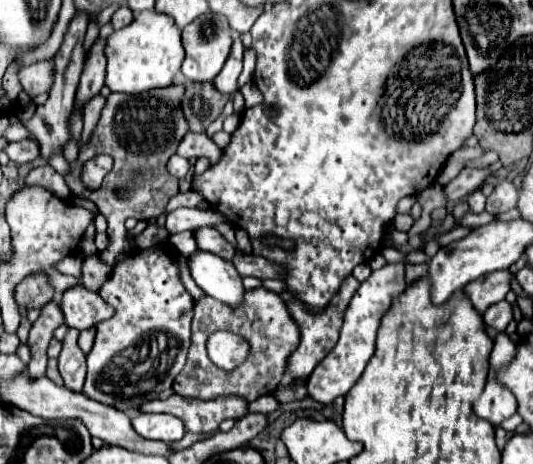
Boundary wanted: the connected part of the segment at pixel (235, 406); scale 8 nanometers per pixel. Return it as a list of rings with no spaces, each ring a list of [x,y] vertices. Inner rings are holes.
[[[171,395],[169,399],[161,401],[155,399],[153,403],[145,403],[141,407],[145,413],[171,413],[185,423],[187,431],[193,433],[213,433],[219,429],[223,419],[239,419],[247,413],[247,401],[237,397],[221,397],[213,401],[201,399],[185,399],[181,395]]]

